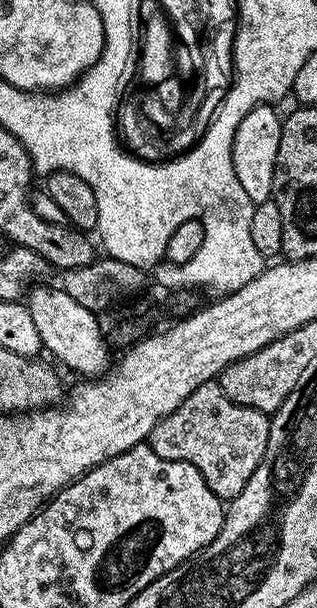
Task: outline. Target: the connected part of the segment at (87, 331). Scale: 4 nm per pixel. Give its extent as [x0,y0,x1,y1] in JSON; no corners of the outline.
[25,284,108,379]

